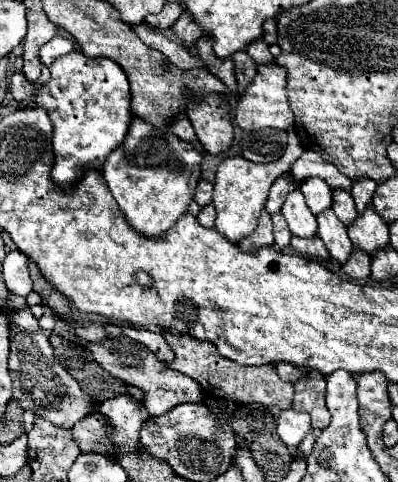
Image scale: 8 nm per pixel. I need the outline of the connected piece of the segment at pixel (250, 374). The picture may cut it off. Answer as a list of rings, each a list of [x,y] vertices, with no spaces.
[[[171,329],[163,331],[165,341],[169,343],[171,351],[175,353],[173,361],[165,361],[167,367],[181,371],[195,379],[201,387],[205,397],[209,399],[219,399],[219,401],[231,401],[231,403],[261,403],[261,405],[275,405],[279,409],[291,407],[293,401],[293,383],[283,381],[273,363],[259,365],[259,367],[245,367],[245,365],[235,365],[233,361],[227,361],[219,351],[215,349],[213,343],[209,341],[197,341],[191,335],[177,333]]]

